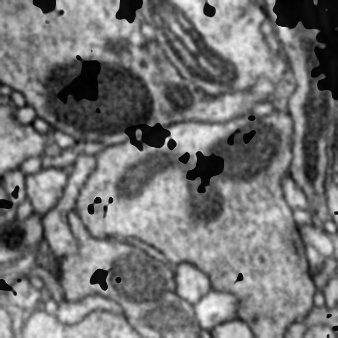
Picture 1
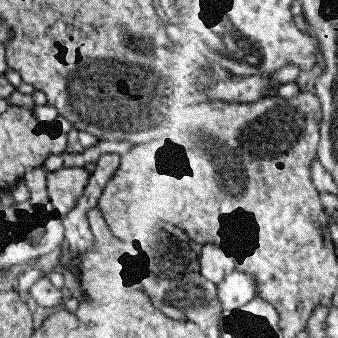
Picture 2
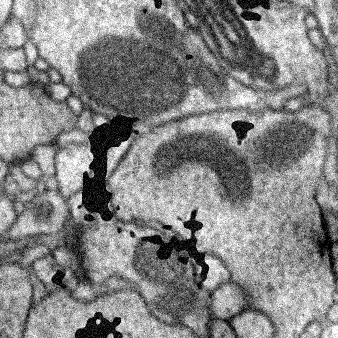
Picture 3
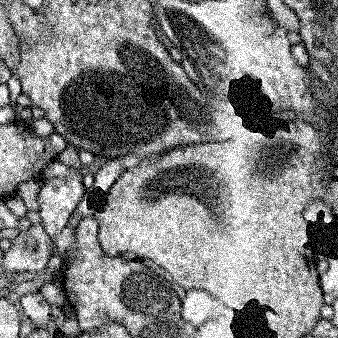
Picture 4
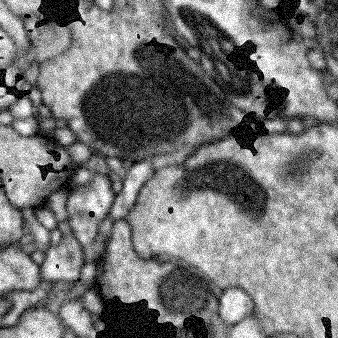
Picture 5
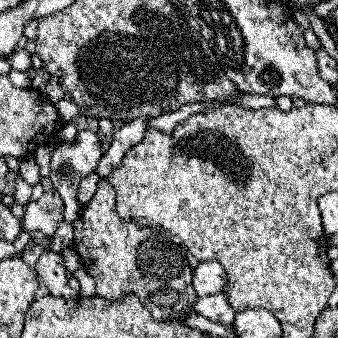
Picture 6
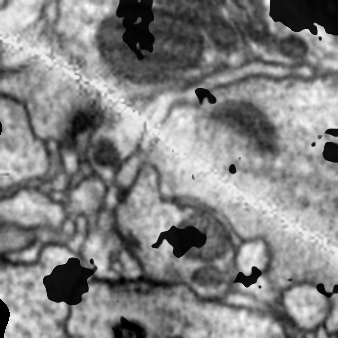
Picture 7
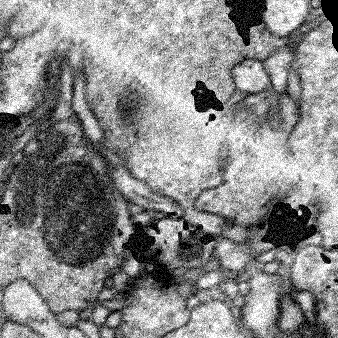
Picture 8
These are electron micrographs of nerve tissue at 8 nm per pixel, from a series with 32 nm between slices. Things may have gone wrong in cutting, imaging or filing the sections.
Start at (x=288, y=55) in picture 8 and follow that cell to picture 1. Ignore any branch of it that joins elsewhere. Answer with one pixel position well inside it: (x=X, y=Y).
(x=217, y=307)

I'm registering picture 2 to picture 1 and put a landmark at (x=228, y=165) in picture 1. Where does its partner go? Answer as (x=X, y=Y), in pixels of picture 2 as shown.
(x=255, y=146)

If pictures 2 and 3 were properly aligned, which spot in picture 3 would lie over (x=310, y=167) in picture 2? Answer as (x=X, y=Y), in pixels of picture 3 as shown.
(x=314, y=182)

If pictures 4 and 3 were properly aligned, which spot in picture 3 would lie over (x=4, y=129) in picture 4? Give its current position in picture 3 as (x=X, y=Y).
(x=20, y=93)

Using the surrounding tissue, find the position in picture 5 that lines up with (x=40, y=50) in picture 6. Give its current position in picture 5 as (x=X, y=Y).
(x=44, y=97)

